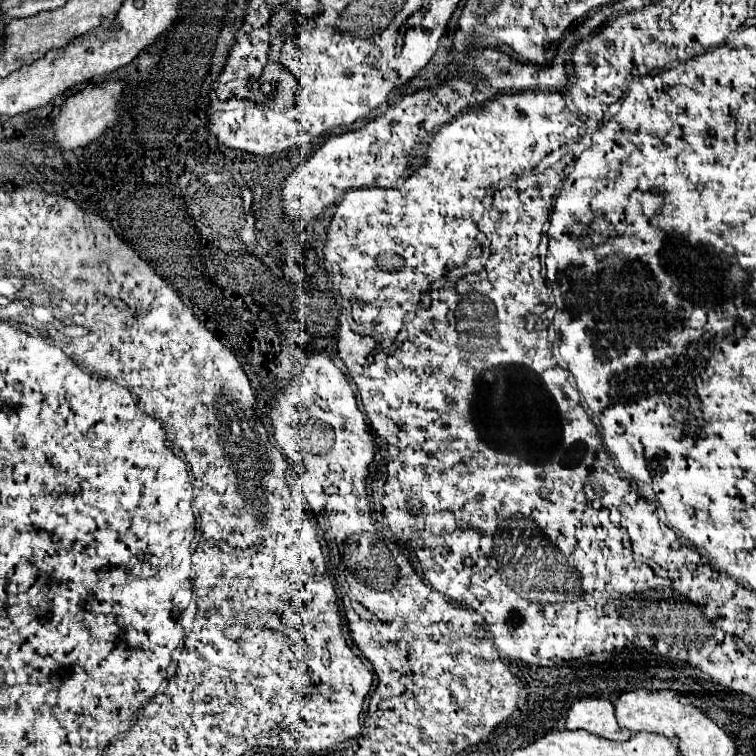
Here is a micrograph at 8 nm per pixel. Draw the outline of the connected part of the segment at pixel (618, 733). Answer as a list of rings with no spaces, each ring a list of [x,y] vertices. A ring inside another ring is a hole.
[[[600,698],[576,700],[566,716],[568,730],[586,730],[606,740],[628,740],[632,734],[618,726],[614,704]]]

